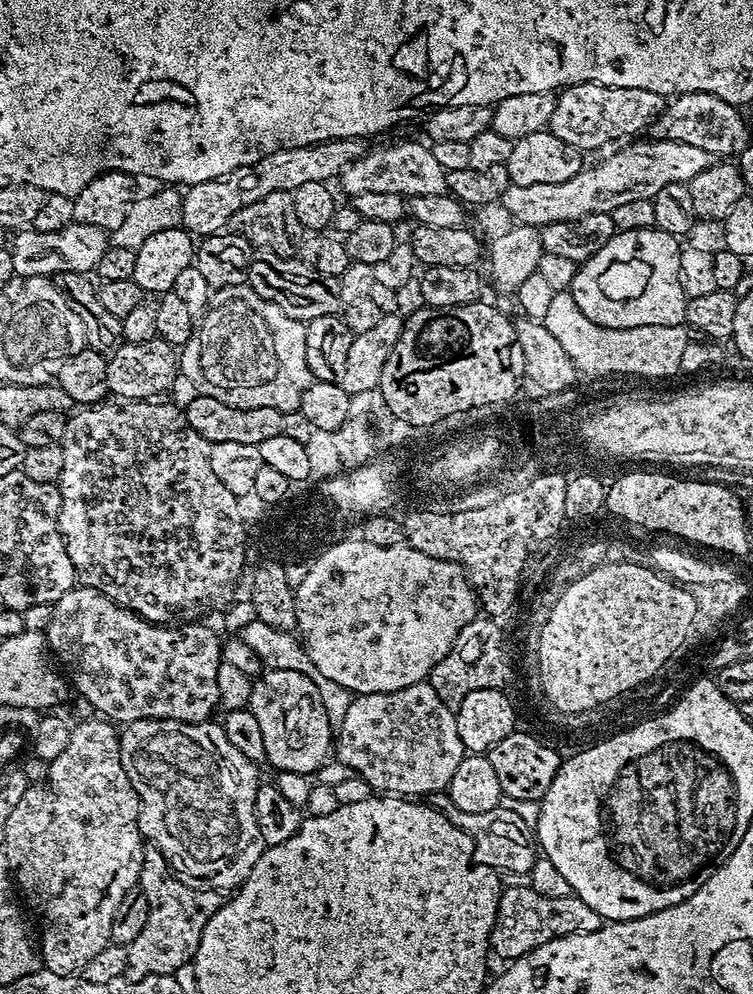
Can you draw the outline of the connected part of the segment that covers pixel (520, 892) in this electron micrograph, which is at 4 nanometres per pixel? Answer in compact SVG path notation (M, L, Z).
M527 883L516 884L513 888L505 887L500 893L490 948L504 962L511 962L556 938L579 932L599 932L605 923L598 910L590 910L590 906L575 894L566 898L549 898L546 894L538 894L538 890Z

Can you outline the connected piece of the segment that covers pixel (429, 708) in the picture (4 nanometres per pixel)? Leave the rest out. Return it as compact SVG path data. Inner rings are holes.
M427 682L393 692L353 695L349 708L339 717L338 735L334 740L334 756L350 771L357 772L377 793L395 794L401 798L418 798L422 792L435 794L445 791L465 754L462 738L458 738L455 711L434 694Z

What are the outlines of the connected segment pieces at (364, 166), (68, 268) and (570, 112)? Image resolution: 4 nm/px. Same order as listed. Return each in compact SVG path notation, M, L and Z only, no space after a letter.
M404 140L401 144L384 144L381 148L369 147L362 158L350 162L338 175L341 184L352 196L380 196L398 194L405 198L425 196L426 194L445 194L448 192L448 173L438 166L431 147L427 143L415 144Z
M73 223L62 230L53 232L33 232L20 230L10 243L10 251L14 260L17 276L59 277L61 272L91 273L96 267L98 258L106 254L109 245L109 233L103 232L98 226L86 226Z
M569 84L567 88L559 89L547 131L552 132L554 138L562 138L562 142L580 149L581 153L589 154L611 140L636 138L641 135L639 132L643 128L644 131L651 129L665 103L665 97L650 90L611 88L601 84Z

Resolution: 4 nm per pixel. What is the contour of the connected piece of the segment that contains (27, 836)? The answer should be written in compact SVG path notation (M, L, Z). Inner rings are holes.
M95 718L96 720L84 720L79 725L73 727L70 734L70 746L58 754L47 765L48 777L41 784L29 783L26 794L22 794L22 802L14 806L14 811L10 813L10 819L6 822L6 838L2 841L2 851L8 859L8 866L15 883L22 891L28 895L28 900L40 911L40 920L44 923L44 929L38 936L38 952L42 957L42 964L47 971L59 976L71 976L79 973L94 958L94 954L99 954L102 949L110 943L110 922L114 922L114 910L118 910L118 902L122 902L122 894L126 894L132 888L137 887L140 871L144 865L144 849L146 841L140 835L140 799L132 785L132 779L128 777L126 765L120 757L120 732L117 725L107 718Z

